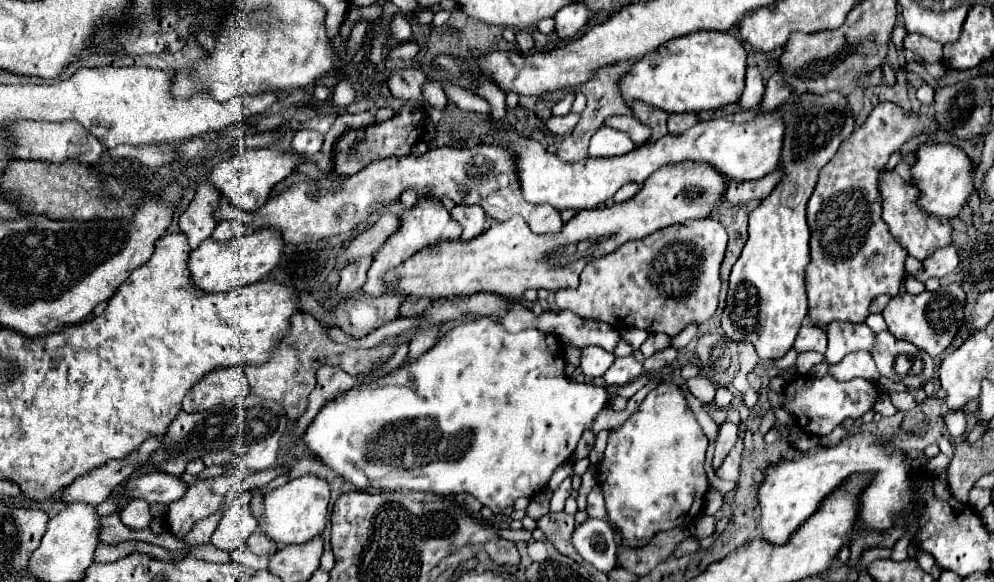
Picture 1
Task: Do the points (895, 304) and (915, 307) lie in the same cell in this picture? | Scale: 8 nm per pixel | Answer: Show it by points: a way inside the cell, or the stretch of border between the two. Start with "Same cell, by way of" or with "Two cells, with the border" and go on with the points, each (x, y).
Same cell, by way of (905, 308)

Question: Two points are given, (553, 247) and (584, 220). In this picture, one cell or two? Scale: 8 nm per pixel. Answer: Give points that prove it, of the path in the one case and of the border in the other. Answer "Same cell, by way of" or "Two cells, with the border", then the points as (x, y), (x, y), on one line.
Same cell, by way of (572, 237)

